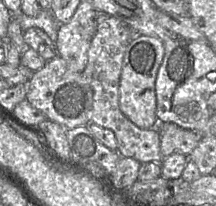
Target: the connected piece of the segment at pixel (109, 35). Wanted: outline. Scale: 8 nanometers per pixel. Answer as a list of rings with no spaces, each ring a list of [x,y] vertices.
[[[114,16],[102,20],[90,42],[88,61],[81,74],[93,93],[91,123],[114,132],[119,155],[133,158],[140,163],[161,163],[163,157],[157,129],[143,130],[137,127],[122,113],[119,106],[119,81],[124,53],[136,34],[128,24]]]

